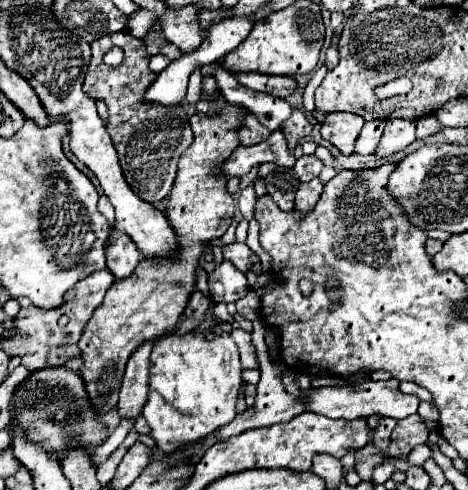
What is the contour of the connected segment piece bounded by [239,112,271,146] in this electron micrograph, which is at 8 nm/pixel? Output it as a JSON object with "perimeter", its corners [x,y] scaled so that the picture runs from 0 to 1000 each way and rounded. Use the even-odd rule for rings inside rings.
{"perimeter":[[[528,229],[524,249],[519,249],[519,261],[511,265],[515,296],[541,298],[541,294],[553,294],[553,290],[571,286],[571,278],[575,278],[575,273],[579,273],[579,269],[571,269],[571,261],[566,261],[566,257],[558,257],[558,253],[553,253],[553,245],[549,245],[536,229]]]}

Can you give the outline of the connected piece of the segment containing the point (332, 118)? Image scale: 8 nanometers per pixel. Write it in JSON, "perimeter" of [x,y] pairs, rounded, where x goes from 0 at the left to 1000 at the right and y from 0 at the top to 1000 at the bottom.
{"perimeter":[[[707,229],[686,253],[690,286],[707,290],[729,314],[754,314],[759,286],[776,261],[776,241],[741,229]]]}

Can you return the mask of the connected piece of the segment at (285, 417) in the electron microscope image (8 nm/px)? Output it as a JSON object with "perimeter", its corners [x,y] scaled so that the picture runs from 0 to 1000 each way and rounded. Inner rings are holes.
{"perimeter":[[[547,649],[541,653],[541,678],[536,678],[536,690],[541,690],[541,702],[549,710],[549,727],[553,727],[553,739],[558,739],[558,776],[549,784],[549,816],[545,816],[545,829],[524,837],[519,845],[511,845],[498,861],[489,861],[485,869],[476,869],[472,878],[464,878],[464,894],[468,898],[481,898],[481,894],[494,894],[494,890],[506,890],[511,882],[524,882],[524,878],[536,878],[536,873],[558,873],[558,869],[583,869],[583,865],[600,865],[600,861],[618,861],[626,857],[630,849],[647,845],[656,833],[643,816],[643,808],[626,808],[609,796],[605,788],[605,743],[588,743],[575,735],[575,722],[571,722],[571,706],[566,706],[564,680],[571,673],[571,665],[562,651]]]}

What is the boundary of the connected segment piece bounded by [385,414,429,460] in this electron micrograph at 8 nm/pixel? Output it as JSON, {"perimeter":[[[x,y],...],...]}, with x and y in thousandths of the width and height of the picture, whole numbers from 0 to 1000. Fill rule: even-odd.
{"perimeter":[[[870,849],[861,857],[848,861],[840,886],[835,886],[835,902],[831,914],[823,918],[823,935],[870,935],[874,922],[882,918],[882,910],[891,906],[908,906],[912,902],[912,873],[900,861],[900,849]]]}

